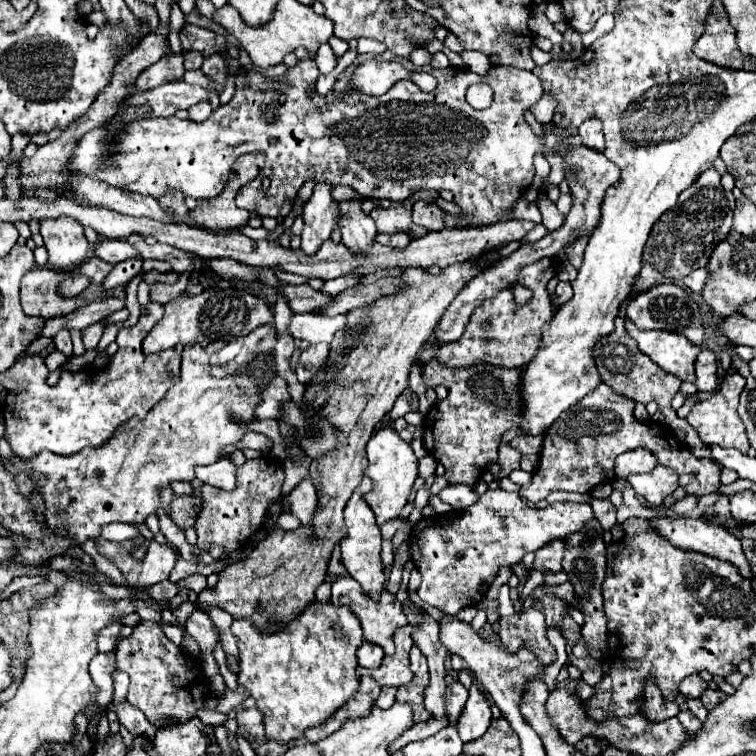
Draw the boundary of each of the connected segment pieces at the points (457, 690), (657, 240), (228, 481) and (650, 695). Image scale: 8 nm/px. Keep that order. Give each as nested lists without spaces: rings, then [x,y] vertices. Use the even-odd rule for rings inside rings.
[[[455,679],[451,685],[447,685],[445,689],[445,705],[447,705],[447,715],[451,719],[451,725],[457,725],[459,713],[463,711],[463,705],[467,701],[467,689],[461,685],[459,679]]]
[[[707,169],[703,173],[703,181],[699,181],[699,191],[693,189],[693,197],[689,197],[689,211],[673,209],[665,215],[667,221],[657,221],[649,233],[647,249],[641,257],[641,271],[633,283],[631,299],[649,291],[653,285],[661,281],[679,281],[687,273],[707,267],[713,249],[729,235],[735,197],[731,191],[725,191],[719,183],[721,175],[715,169]]]
[[[221,459],[211,465],[203,465],[203,467],[195,469],[195,477],[207,485],[231,491],[231,489],[235,489],[235,481],[237,481],[235,469],[237,467],[229,459]]]
[[[653,679],[647,681],[645,685],[645,709],[643,709],[643,717],[647,721],[665,721],[669,717],[675,717],[679,713],[679,707],[675,701],[663,701],[657,685],[653,683]]]

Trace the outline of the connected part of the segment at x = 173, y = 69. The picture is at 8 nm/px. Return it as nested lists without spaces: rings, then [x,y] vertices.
[[[175,53],[165,55],[153,67],[149,67],[139,75],[139,91],[159,87],[163,83],[169,83],[171,79],[179,79],[183,77],[183,73],[185,73],[183,55],[175,55]]]

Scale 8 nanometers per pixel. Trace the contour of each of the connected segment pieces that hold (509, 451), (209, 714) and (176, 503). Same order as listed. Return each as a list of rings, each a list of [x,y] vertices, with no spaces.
[[[499,445],[499,457],[497,457],[497,465],[499,465],[499,473],[503,477],[507,477],[513,469],[519,467],[521,461],[521,453],[515,451],[511,445]]]
[[[199,711],[197,717],[207,725],[221,725],[227,721],[227,715],[223,715],[219,711]]]
[[[173,495],[169,515],[171,515],[173,523],[185,531],[195,525],[201,505],[203,505],[203,499],[197,495]]]

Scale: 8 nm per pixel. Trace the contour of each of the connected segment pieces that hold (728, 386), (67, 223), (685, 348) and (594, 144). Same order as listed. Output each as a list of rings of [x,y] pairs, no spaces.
[[[729,373],[725,377],[725,383],[721,387],[719,393],[715,393],[711,399],[707,401],[701,401],[697,403],[691,413],[687,415],[687,421],[689,425],[699,433],[701,441],[705,445],[719,445],[723,449],[727,447],[735,447],[739,449],[741,453],[747,453],[749,451],[749,441],[747,441],[747,433],[743,429],[743,423],[737,415],[737,405],[739,405],[739,393],[743,391],[745,387],[745,379],[739,375],[739,373]]]
[[[73,217],[41,219],[41,235],[49,253],[47,267],[51,269],[75,269],[89,255],[89,243],[83,235],[83,225]]]
[[[627,319],[627,331],[631,333],[631,337],[637,341],[639,349],[651,357],[651,361],[655,361],[663,371],[677,375],[683,381],[695,381],[695,357],[699,355],[701,347],[693,345],[687,337],[681,337],[677,333],[669,333],[669,331],[641,331],[637,329],[629,319]]]
[[[595,117],[587,119],[587,121],[579,127],[579,137],[581,137],[581,141],[583,141],[585,147],[597,149],[597,151],[603,151],[603,149],[605,149],[603,127],[601,127],[601,121],[595,119]]]

